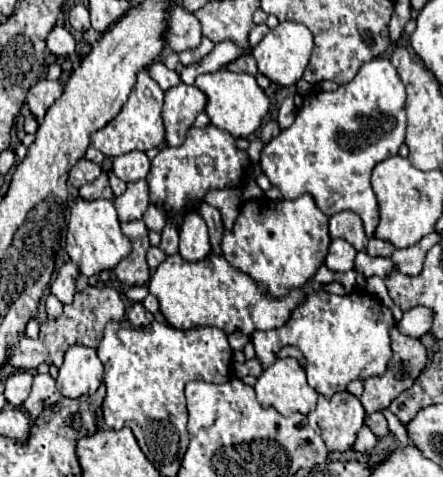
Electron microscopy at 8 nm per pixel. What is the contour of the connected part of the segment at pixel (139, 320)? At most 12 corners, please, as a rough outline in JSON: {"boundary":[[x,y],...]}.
{"boundary":[[138,302],[126,312],[134,326],[148,326],[154,316]]}

